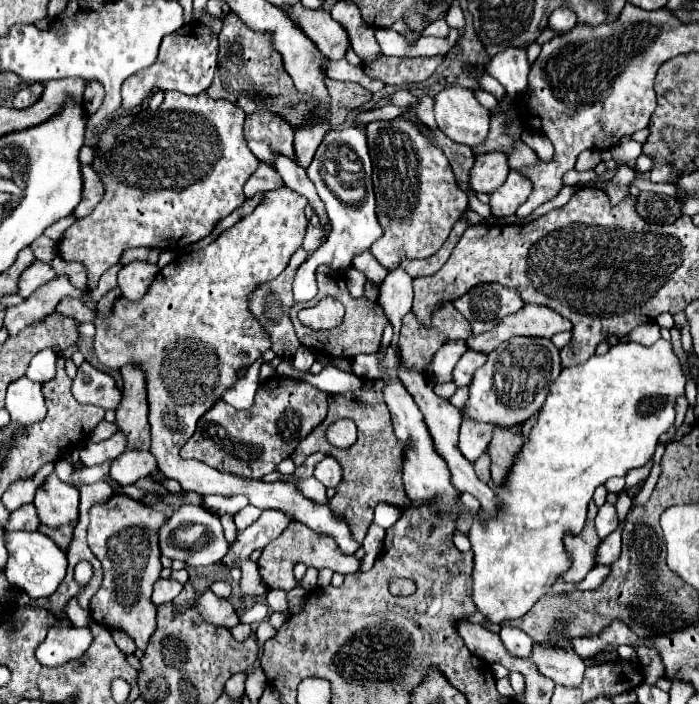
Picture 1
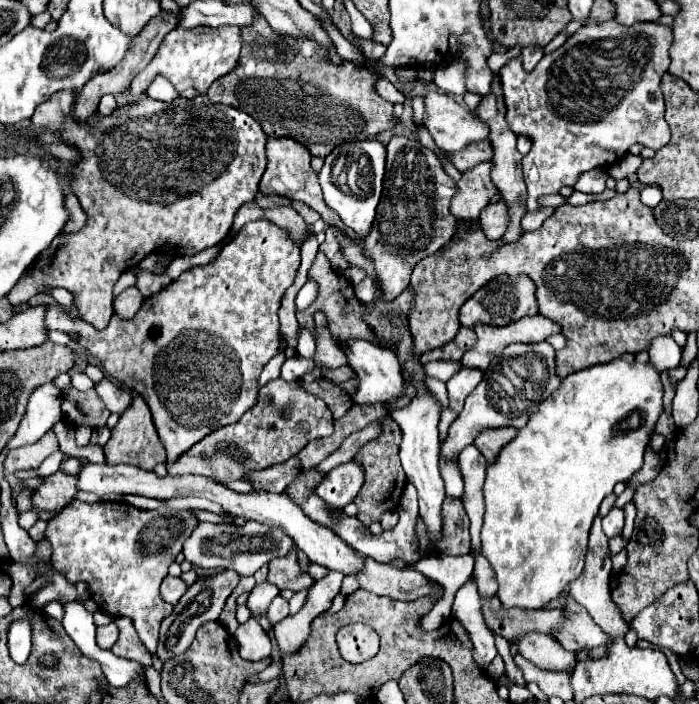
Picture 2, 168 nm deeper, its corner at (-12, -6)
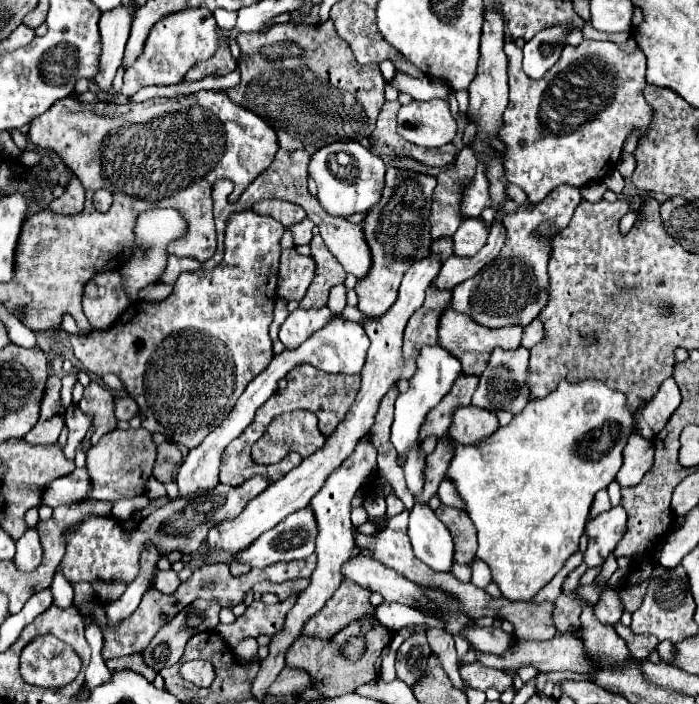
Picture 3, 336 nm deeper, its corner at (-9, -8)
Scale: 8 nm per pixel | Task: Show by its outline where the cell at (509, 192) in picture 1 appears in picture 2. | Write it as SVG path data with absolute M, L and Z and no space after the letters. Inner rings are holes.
M502 202L488 204L478 216L478 224L488 240L498 240L508 226L508 212Z

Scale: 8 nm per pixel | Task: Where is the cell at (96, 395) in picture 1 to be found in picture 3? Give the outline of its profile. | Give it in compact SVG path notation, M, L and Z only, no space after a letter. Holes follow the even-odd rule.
M129 396L115 398L115 416L117 416L117 420L131 420L137 412L139 412L139 408L137 408L133 398L129 398Z

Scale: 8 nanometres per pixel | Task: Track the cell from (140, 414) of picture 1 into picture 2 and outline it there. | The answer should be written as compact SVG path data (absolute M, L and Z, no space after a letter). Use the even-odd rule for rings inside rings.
M140 394L134 396L134 402L132 406L128 408L128 412L124 412L118 420L118 424L112 428L112 434L110 434L110 440L104 444L104 458L106 458L106 464L134 464L142 470L148 470L152 472L156 464L160 462L166 462L166 452L164 452L164 446L160 444L160 438L158 438L158 432L156 432L156 426L152 422L152 416L150 416L150 410L148 410L148 404L144 402L144 398Z

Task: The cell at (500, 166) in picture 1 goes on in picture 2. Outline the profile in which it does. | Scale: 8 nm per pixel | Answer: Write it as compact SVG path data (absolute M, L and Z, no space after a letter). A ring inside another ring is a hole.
M484 162L476 168L462 172L462 178L456 182L456 196L452 196L452 216L458 220L476 220L480 210L496 196L496 188L490 182L490 162Z

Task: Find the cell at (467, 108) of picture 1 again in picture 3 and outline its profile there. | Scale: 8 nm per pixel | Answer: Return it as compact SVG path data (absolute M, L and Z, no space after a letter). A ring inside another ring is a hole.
M413 100L399 110L399 134L425 148L441 148L457 136L457 122L445 100Z

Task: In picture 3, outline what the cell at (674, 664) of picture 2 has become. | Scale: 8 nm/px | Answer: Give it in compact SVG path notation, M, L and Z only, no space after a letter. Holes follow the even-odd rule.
M617 622L615 628L617 628L617 632L621 632L621 638L627 640L629 652L633 652L635 658L639 658L639 656L647 656L649 658L653 652L657 652L657 644L659 644L657 638L647 636L647 634L635 634L627 626L623 626L621 622Z

